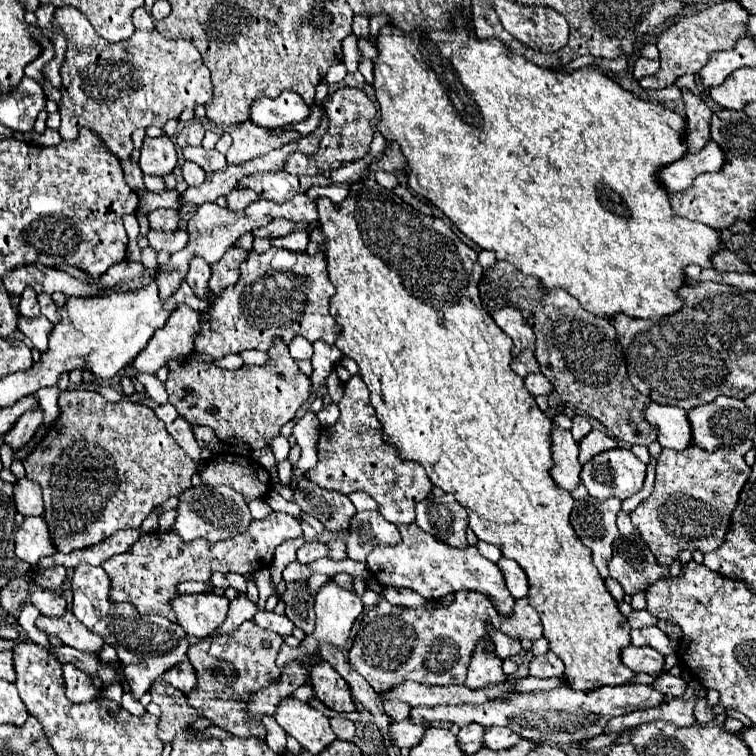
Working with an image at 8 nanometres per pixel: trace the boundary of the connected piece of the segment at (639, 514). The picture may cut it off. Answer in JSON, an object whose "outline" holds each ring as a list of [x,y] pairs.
{"outline":[[[748,440],[740,446],[716,452],[706,452],[696,446],[682,452],[668,448],[660,452],[656,460],[654,492],[630,512],[634,528],[644,538],[658,564],[670,566],[682,550],[702,550],[706,554],[724,542],[738,494],[750,476],[750,466],[744,460],[750,448],[752,442]]]}

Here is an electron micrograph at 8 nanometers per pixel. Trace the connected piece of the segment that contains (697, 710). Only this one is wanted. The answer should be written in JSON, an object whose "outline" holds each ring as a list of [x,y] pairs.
{"outline":[[[700,698],[700,700],[696,702],[696,706],[694,706],[694,716],[696,716],[696,720],[698,720],[700,724],[714,720],[714,712],[706,706],[706,698]]]}

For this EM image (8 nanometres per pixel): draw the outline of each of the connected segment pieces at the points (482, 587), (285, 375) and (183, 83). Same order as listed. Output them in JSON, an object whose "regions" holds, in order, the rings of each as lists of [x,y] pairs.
{"regions":[[[[414,522],[402,524],[398,530],[402,534],[402,542],[398,546],[376,546],[366,560],[370,574],[384,588],[410,588],[426,600],[438,600],[450,592],[476,590],[484,594],[492,602],[492,606],[496,606],[496,610],[500,610],[502,618],[508,618],[508,614],[512,614],[516,600],[512,598],[512,594],[508,594],[500,568],[494,562],[486,560],[476,546],[456,550],[454,546],[448,546],[420,530]]],[[[272,342],[268,350],[268,364],[264,366],[248,366],[244,364],[238,370],[224,370],[212,364],[208,356],[191,353],[182,358],[174,358],[168,362],[168,380],[166,380],[166,392],[170,404],[182,414],[190,424],[206,424],[214,428],[216,436],[230,446],[248,446],[250,450],[261,449],[268,446],[272,438],[280,436],[280,428],[294,418],[296,410],[310,398],[312,380],[306,376],[298,366],[296,360],[288,352],[286,342]]],[[[63,7],[54,12],[52,26],[64,32],[68,42],[68,50],[64,54],[64,62],[60,68],[62,76],[62,100],[58,102],[58,112],[62,116],[62,124],[58,128],[64,140],[74,140],[82,126],[88,126],[100,134],[108,150],[112,150],[118,158],[130,158],[132,154],[132,132],[138,128],[160,126],[172,118],[178,118],[182,110],[196,108],[198,104],[206,104],[212,96],[212,82],[208,68],[204,66],[200,52],[192,42],[186,40],[164,40],[162,34],[156,32],[152,16],[144,8],[136,8],[132,12],[134,34],[122,42],[108,42],[92,30],[92,24],[74,7]]]]}

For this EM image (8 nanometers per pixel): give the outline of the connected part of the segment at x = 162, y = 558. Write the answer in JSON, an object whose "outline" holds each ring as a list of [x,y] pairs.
{"outline":[[[272,512],[264,520],[254,520],[244,534],[228,538],[222,542],[192,540],[182,542],[174,532],[152,532],[144,534],[132,550],[118,554],[102,564],[112,580],[112,600],[114,602],[132,602],[140,614],[160,614],[176,622],[176,616],[168,602],[178,596],[176,584],[186,580],[208,580],[212,572],[236,572],[252,574],[260,568],[268,568],[274,558],[274,550],[288,538],[302,536],[300,520],[286,512]]]}

